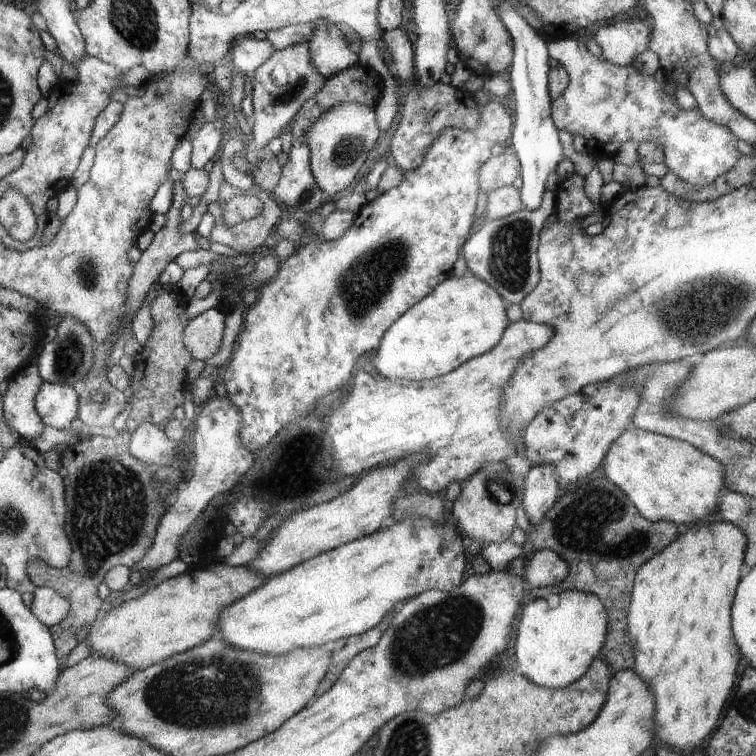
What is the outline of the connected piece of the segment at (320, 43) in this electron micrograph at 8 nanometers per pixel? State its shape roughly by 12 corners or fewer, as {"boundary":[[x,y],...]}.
{"boundary":[[320,20],[311,65],[328,80],[359,62],[335,23]]}

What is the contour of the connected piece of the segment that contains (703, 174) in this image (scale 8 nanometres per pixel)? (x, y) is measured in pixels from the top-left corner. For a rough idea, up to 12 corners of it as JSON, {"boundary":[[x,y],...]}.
{"boundary":[[575,36],[547,43],[568,88],[558,130],[613,157],[656,143],[678,178],[705,187],[741,155],[728,127],[666,98],[632,65]]}

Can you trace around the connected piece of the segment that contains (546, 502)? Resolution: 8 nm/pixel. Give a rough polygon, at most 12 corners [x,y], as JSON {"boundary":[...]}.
{"boundary":[[552,465],[524,477],[524,514],[539,525],[558,499]]}

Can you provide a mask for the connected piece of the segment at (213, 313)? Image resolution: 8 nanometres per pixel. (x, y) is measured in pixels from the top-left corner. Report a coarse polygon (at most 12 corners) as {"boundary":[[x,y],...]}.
{"boundary":[[209,309],[191,319],[183,339],[194,360],[222,348],[226,314]]}

